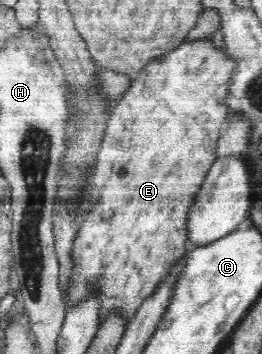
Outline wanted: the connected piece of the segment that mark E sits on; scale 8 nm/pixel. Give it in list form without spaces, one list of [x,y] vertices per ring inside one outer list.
[[[196,39],[196,41],[183,41],[177,49],[162,56],[161,59],[154,60],[149,64],[141,75],[136,77],[130,87],[118,97],[116,105],[111,109],[109,121],[102,140],[100,151],[97,155],[97,164],[90,177],[90,185],[87,189],[87,203],[85,217],[80,226],[77,227],[74,243],[71,249],[72,273],[68,275],[66,283],[62,288],[64,303],[69,307],[78,305],[80,301],[88,299],[92,291],[97,291],[99,295],[99,325],[104,323],[110,315],[121,315],[128,321],[137,315],[138,308],[152,295],[156,295],[157,288],[162,283],[168,283],[168,277],[174,275],[181,257],[186,255],[187,239],[187,210],[194,203],[195,194],[198,193],[210,166],[216,161],[216,144],[220,135],[224,131],[225,125],[229,121],[231,108],[226,103],[229,85],[233,70],[236,69],[236,62],[226,54],[226,50],[216,49],[211,39]]]

